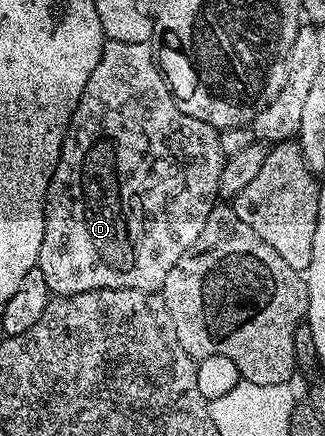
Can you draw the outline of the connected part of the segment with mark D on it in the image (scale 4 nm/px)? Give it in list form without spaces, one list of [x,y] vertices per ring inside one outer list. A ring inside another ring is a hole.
[[[105,41],[102,56],[94,68],[94,72],[90,72],[90,80],[86,80],[86,88],[78,100],[78,108],[72,114],[72,119],[68,125],[68,131],[66,132],[64,143],[60,149],[60,155],[58,156],[58,164],[54,168],[54,176],[50,180],[48,191],[44,197],[44,231],[42,232],[42,248],[38,252],[36,265],[42,272],[42,276],[46,276],[46,284],[48,285],[49,291],[56,296],[81,294],[82,292],[90,292],[91,290],[101,290],[102,288],[134,288],[135,290],[159,291],[161,287],[163,287],[166,275],[170,273],[170,268],[174,268],[174,264],[178,264],[178,260],[182,260],[182,252],[186,252],[186,248],[190,248],[190,244],[194,244],[194,240],[198,240],[198,232],[202,232],[203,226],[206,225],[206,216],[210,216],[213,206],[217,205],[218,195],[220,193],[218,180],[220,179],[220,173],[224,167],[224,160],[225,155],[223,151],[220,150],[220,134],[216,129],[202,120],[196,120],[194,116],[186,116],[186,112],[182,112],[182,108],[178,108],[176,99],[173,98],[172,91],[168,89],[168,84],[164,81],[163,74],[160,73],[160,67],[156,64],[156,55],[153,47],[149,45],[148,42],[130,44],[129,42]]]

